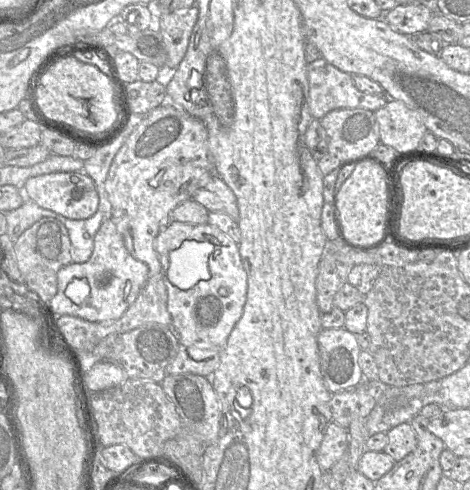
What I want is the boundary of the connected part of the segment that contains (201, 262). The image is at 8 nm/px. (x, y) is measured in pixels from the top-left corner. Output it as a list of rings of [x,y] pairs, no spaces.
[[[185,240],[178,249],[170,252],[169,282],[182,290],[191,289],[200,280],[211,276],[208,259],[214,251],[211,242]]]

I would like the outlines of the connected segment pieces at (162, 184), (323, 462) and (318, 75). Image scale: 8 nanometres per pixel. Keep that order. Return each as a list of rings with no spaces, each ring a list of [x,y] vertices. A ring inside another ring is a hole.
[[[169,102],[162,103],[160,106],[145,114],[145,118],[130,134],[128,139],[125,141],[123,146],[114,157],[105,181],[105,191],[111,204],[110,219],[115,223],[118,232],[122,235],[125,247],[128,252],[134,258],[145,263],[148,266],[149,277],[161,273],[161,264],[157,252],[154,249],[155,237],[165,226],[167,226],[171,222],[170,213],[172,212],[172,210],[176,208],[180,203],[191,199],[193,193],[198,188],[199,181],[203,177],[209,176],[212,172],[213,171],[211,167],[210,155],[208,151],[208,132],[204,123],[200,119],[191,116],[183,109]]]
[[[332,421],[326,428],[317,452],[317,462],[323,472],[330,468],[346,453],[348,449],[348,432]]]
[[[323,57],[307,65],[309,84],[308,105],[313,118],[321,119],[335,109],[363,108],[375,112],[383,107],[389,99],[386,94],[367,94],[356,88],[352,76],[328,63]]]

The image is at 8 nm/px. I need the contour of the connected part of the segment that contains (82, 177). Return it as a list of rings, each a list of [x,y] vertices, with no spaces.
[[[84,171],[53,172],[30,177],[24,188],[27,195],[41,208],[54,211],[68,219],[87,219],[95,214],[99,205],[99,195],[93,179]]]

